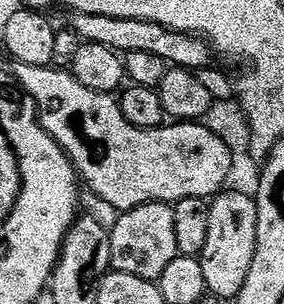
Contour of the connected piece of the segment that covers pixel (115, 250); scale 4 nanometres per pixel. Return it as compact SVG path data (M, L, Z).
M148 202L126 210L109 230L111 266L113 270L127 272L127 276L139 276L139 280L156 282L163 276L163 268L178 258L175 244L175 216L168 202Z

